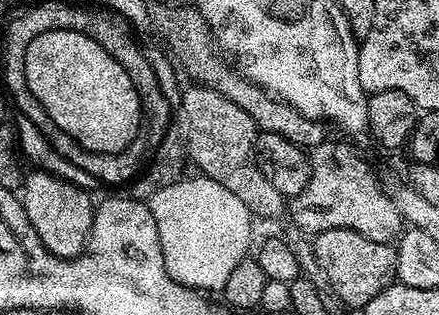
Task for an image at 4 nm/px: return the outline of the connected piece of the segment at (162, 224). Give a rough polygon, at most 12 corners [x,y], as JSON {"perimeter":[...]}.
{"perimeter":[[184,177],[153,193],[159,253],[178,283],[222,292],[248,258],[249,208]]}

